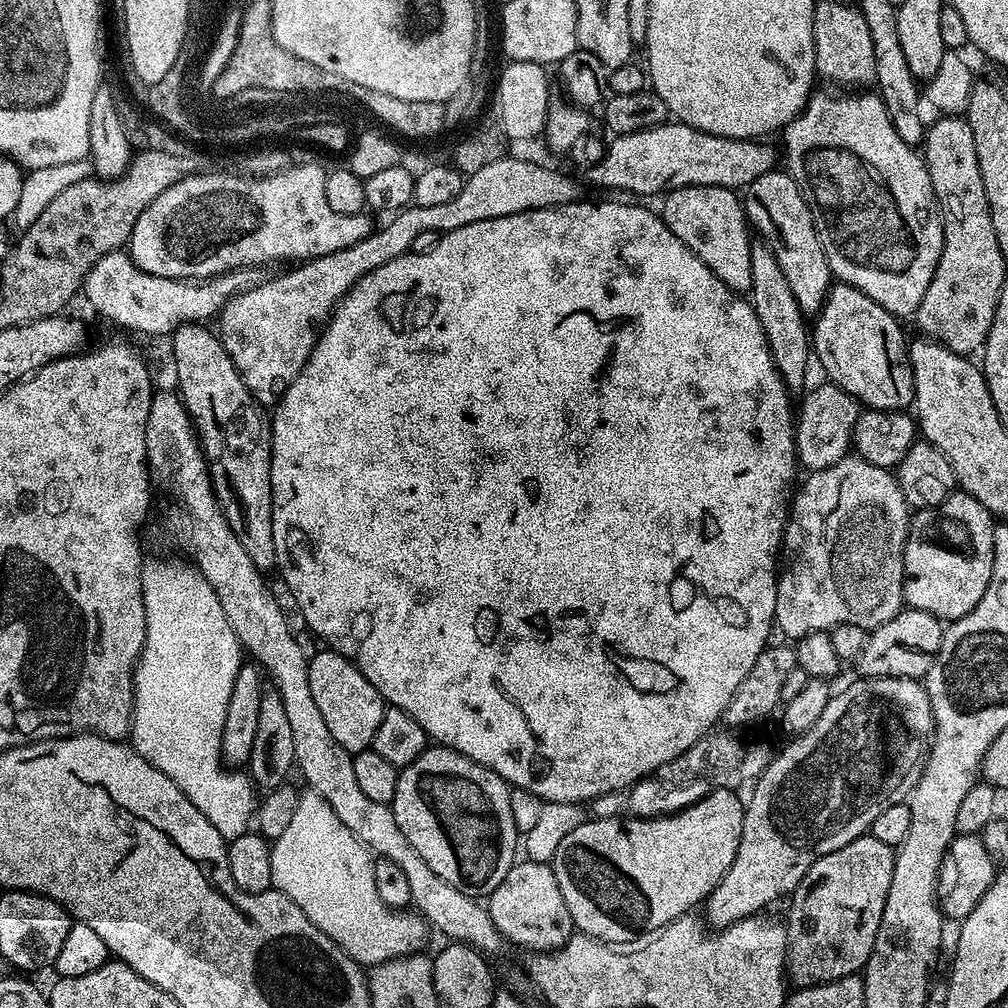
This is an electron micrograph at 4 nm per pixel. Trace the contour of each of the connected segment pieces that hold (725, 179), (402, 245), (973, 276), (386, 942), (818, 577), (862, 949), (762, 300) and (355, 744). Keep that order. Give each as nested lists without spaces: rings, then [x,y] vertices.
[[[665,122],[646,130],[621,136],[613,135],[611,139],[609,144],[607,141],[600,159],[591,165],[592,169],[589,170],[588,176],[600,188],[617,188],[620,192],[633,192],[636,195],[633,197],[636,198],[656,195],[659,197],[661,194],[686,186],[722,186],[743,190],[750,186],[750,182],[754,182],[754,178],[762,178],[762,174],[773,171],[777,167],[776,152],[770,145],[764,144],[768,142],[763,139],[726,138],[679,122]]]
[[[506,154],[490,162],[490,166],[482,166],[482,170],[471,173],[462,190],[458,190],[450,202],[441,202],[439,206],[413,203],[400,209],[385,228],[377,227],[362,242],[354,242],[354,246],[346,246],[346,250],[334,254],[305,260],[273,280],[261,279],[250,290],[231,296],[218,313],[218,335],[226,354],[230,354],[257,402],[265,406],[279,404],[294,378],[298,378],[306,366],[316,341],[345,294],[366,274],[378,270],[378,266],[403,256],[418,234],[426,231],[443,234],[458,230],[458,226],[470,226],[470,222],[506,218],[506,214],[522,214],[526,210],[566,206],[585,195],[583,186],[574,177],[512,155]]]
[[[941,115],[927,125],[924,137],[924,165],[928,168],[930,182],[934,186],[936,201],[940,204],[940,217],[944,223],[944,245],[938,258],[938,266],[934,270],[934,278],[930,278],[930,286],[926,286],[926,294],[922,294],[922,302],[914,314],[914,321],[921,328],[927,339],[954,350],[959,356],[975,357],[988,341],[990,326],[994,322],[994,310],[998,306],[998,298],[1002,286],[1006,283],[1004,268],[1006,261],[1002,258],[1002,250],[998,246],[998,234],[994,234],[994,222],[990,202],[986,198],[986,186],[982,182],[982,170],[978,170],[978,150],[974,150],[974,134],[970,130],[964,116]]]
[[[311,790],[305,791],[298,802],[298,810],[294,810],[294,818],[290,829],[290,841],[292,840],[292,884],[296,887],[296,892],[291,893],[294,906],[298,906],[302,910],[302,914],[306,914],[306,918],[310,918],[310,922],[314,922],[314,926],[318,926],[318,930],[322,930],[322,934],[326,934],[326,938],[330,938],[340,947],[344,953],[351,956],[357,964],[361,966],[375,966],[377,964],[385,964],[387,960],[394,960],[397,956],[410,956],[421,951],[420,948],[428,940],[429,925],[423,916],[412,910],[397,910],[387,908],[382,902],[382,898],[378,898],[378,886],[374,886],[374,866],[376,860],[373,853],[369,852],[367,846],[362,843],[357,836],[350,834],[350,830],[346,830],[346,826],[342,826],[342,822],[338,822],[338,814],[334,814],[334,810],[330,810],[330,802],[326,802],[316,792]]]
[[[849,454],[844,456],[834,466],[826,466],[826,470],[818,470],[807,477],[804,485],[799,485],[798,491],[790,501],[788,524],[784,528],[784,542],[782,545],[782,567],[778,572],[776,582],[776,623],[775,627],[789,641],[801,640],[806,634],[828,632],[840,624],[853,624],[871,630],[882,626],[882,622],[890,622],[905,607],[904,602],[904,547],[908,537],[908,522],[910,509],[906,498],[900,489],[895,475],[889,469],[879,468],[870,462]]]
[[[870,834],[858,837],[854,842],[834,850],[834,854],[820,856],[806,870],[802,882],[792,891],[788,908],[788,963],[787,975],[796,988],[809,988],[857,975],[867,964],[870,950],[878,938],[878,926],[882,922],[882,910],[886,910],[886,894],[890,894],[890,878],[894,874],[896,854],[886,842],[878,842]]]
[[[763,242],[753,243],[750,250],[750,280],[750,303],[754,314],[758,314],[758,322],[762,322],[762,330],[766,334],[766,342],[770,346],[778,374],[789,393],[803,393],[809,383],[808,363],[813,363],[814,360],[810,324],[809,321],[804,321],[807,320],[806,313],[800,309],[798,298],[794,298],[790,285],[786,283],[786,274],[782,274],[778,258],[774,258],[771,248]]]
[[[331,650],[323,651],[317,656],[313,655],[308,662],[310,694],[314,694],[314,703],[330,729],[330,734],[334,734],[334,742],[353,754],[367,752],[382,723],[385,702],[378,690],[366,682],[364,675],[346,657]]]

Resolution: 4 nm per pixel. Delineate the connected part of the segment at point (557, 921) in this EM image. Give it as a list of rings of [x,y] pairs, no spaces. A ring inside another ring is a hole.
[[[524,858],[498,882],[492,895],[487,897],[486,907],[494,926],[505,941],[513,940],[533,953],[555,952],[573,935],[574,929],[570,910],[562,898],[558,878],[551,864],[539,864]]]

